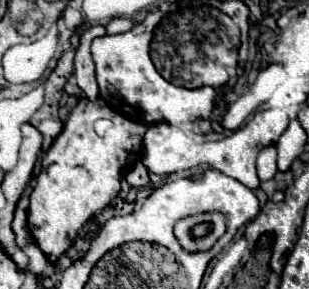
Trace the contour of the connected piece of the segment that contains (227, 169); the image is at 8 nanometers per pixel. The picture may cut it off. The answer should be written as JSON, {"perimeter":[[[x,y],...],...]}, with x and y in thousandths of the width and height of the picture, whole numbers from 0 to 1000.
{"perimeter":[[[841,381],[822,394],[822,408],[796,436],[770,443],[770,457],[706,484],[706,491],[641,498],[641,554],[634,554],[634,526],[628,526],[628,567],[673,567],[673,574],[712,588],[718,602],[731,602],[822,657],[841,644],[841,623],[828,609],[828,540],[854,505],[874,505],[906,478],[906,464],[932,443],[932,422],[939,422],[939,408],[919,381]]]}

